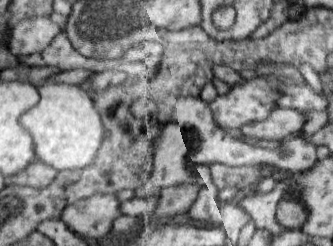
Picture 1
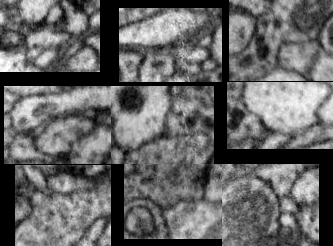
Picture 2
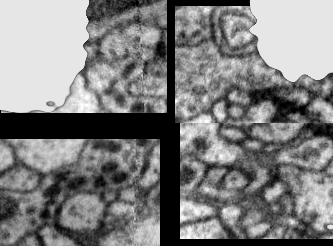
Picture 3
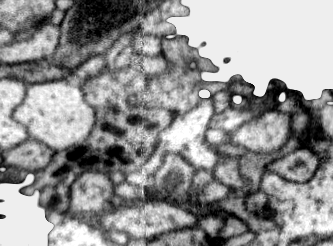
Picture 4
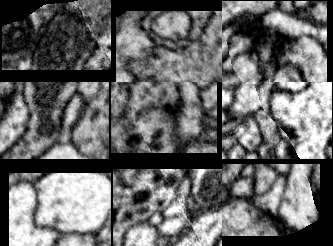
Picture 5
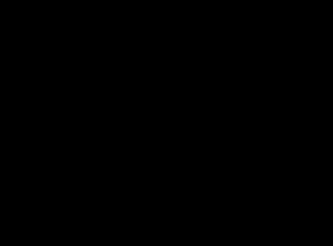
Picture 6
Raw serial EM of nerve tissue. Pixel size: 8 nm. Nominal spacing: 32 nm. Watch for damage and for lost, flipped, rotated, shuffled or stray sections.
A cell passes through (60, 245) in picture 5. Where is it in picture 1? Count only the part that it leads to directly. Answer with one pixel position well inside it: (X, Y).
(39, 175)

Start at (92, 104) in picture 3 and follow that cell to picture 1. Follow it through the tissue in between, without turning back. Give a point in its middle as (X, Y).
(67, 132)

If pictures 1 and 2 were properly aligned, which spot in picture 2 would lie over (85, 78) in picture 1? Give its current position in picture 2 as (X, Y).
(267, 140)

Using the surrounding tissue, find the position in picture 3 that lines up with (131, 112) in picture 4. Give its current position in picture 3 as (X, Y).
(133, 99)

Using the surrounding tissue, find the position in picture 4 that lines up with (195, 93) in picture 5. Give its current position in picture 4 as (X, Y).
(208, 110)

